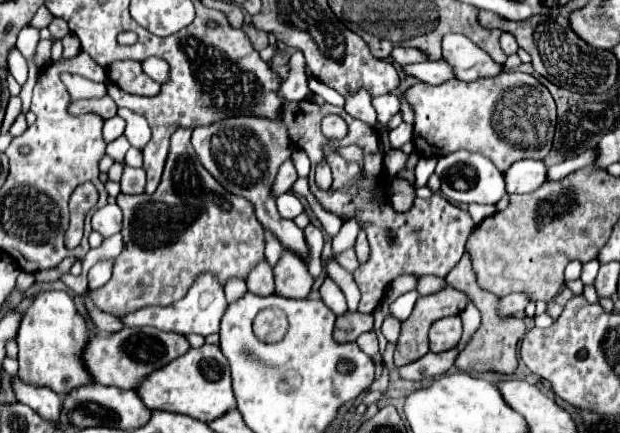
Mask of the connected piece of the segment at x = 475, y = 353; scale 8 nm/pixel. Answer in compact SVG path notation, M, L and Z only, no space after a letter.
M463 255L463 259L451 269L451 273L445 277L447 285L455 287L455 289L461 289L469 295L469 299L477 305L477 309L481 311L481 325L479 329L475 331L475 335L471 337L471 341L465 345L465 349L459 353L455 365L459 371L467 371L467 373L473 373L473 371L499 371L499 373L513 373L517 369L517 345L519 341L523 339L526 332L526 325L523 319L517 319L517 317L509 317L509 319L501 319L497 315L497 295L481 289L477 285L477 277L471 269L471 259L469 255Z

